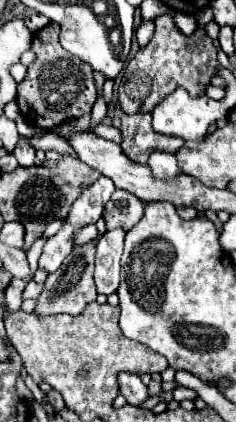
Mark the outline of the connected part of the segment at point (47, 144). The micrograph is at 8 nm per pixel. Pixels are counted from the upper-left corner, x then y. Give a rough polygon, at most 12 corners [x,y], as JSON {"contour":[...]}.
{"contour":[[54,132],[30,138],[36,150],[54,149],[60,154],[78,158],[66,140]]}

